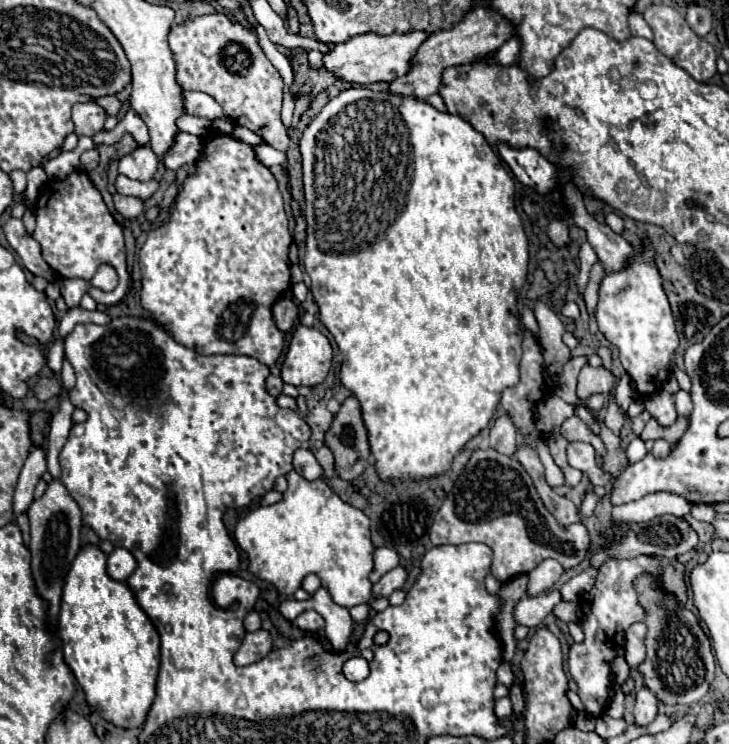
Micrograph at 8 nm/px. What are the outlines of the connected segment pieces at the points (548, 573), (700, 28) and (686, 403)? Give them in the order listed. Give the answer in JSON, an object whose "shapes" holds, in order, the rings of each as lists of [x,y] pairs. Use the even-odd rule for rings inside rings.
{"shapes":[[[[545,559],[541,561],[527,577],[529,577],[529,583],[527,583],[527,595],[535,597],[535,595],[541,595],[545,591],[549,591],[561,577],[565,569],[559,565],[559,561],[553,561],[553,559]]],[[[691,5],[687,9],[687,23],[689,27],[699,35],[699,37],[705,37],[709,31],[711,31],[711,11],[701,7],[701,5]]],[[[685,391],[675,393],[675,405],[677,405],[677,413],[679,413],[681,417],[689,417],[689,415],[691,415],[691,411],[693,411],[691,397],[689,397]]]]}

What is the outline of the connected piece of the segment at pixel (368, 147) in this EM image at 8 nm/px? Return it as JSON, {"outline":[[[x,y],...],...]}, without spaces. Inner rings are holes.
{"outline":[[[359,86],[351,87],[347,90],[340,92],[333,100],[330,100],[322,109],[322,111],[309,123],[309,127],[305,129],[303,133],[303,139],[301,139],[301,155],[303,155],[303,181],[305,181],[305,221],[307,221],[307,239],[305,239],[305,259],[303,259],[303,265],[305,265],[305,271],[307,275],[311,277],[311,293],[313,293],[313,299],[319,307],[319,319],[321,323],[327,327],[327,331],[333,335],[337,347],[339,347],[339,353],[343,357],[343,367],[339,371],[339,379],[341,383],[357,397],[359,405],[361,405],[361,413],[363,413],[363,425],[367,429],[367,435],[369,435],[369,445],[371,445],[371,455],[375,457],[375,471],[379,475],[379,479],[383,483],[391,483],[391,481],[417,481],[417,479],[427,479],[427,477],[439,477],[443,475],[445,471],[451,469],[451,463],[453,463],[453,457],[465,447],[465,443],[475,437],[481,429],[485,429],[489,425],[489,421],[493,419],[495,411],[497,411],[497,405],[501,401],[501,393],[503,389],[507,387],[513,387],[519,383],[519,361],[521,361],[521,329],[520,314],[517,308],[517,293],[519,287],[525,283],[525,277],[527,277],[527,259],[529,259],[529,253],[527,253],[527,235],[523,231],[522,220],[519,219],[517,211],[515,211],[515,183],[513,179],[509,177],[509,173],[505,171],[503,167],[503,161],[499,157],[499,153],[485,141],[485,137],[481,137],[481,133],[477,133],[465,119],[457,117],[457,115],[451,115],[451,113],[441,113],[437,111],[435,107],[431,107],[429,103],[425,101],[419,101],[415,97],[395,97],[395,95],[389,95],[387,93],[373,92],[367,88]],[[363,99],[363,105],[355,105],[355,113],[340,113],[348,105],[355,104],[357,101]],[[389,111],[397,111],[407,127],[407,131],[403,131],[403,127],[399,127],[399,123],[389,123]]]}

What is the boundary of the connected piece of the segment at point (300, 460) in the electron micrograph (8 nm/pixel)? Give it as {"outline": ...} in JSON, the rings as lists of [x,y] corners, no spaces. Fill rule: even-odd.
{"outline":[[[297,449],[295,451],[295,455],[293,455],[293,469],[299,475],[303,475],[305,479],[309,479],[309,481],[321,479],[321,475],[323,475],[321,465],[317,463],[317,459],[313,457],[313,453],[309,449]]]}

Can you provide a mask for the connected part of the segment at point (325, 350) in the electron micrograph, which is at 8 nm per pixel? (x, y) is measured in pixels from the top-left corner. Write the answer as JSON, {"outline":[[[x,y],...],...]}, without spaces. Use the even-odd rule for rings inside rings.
{"outline":[[[297,325],[281,365],[281,379],[289,385],[315,387],[323,383],[331,367],[329,339],[315,327]]]}

